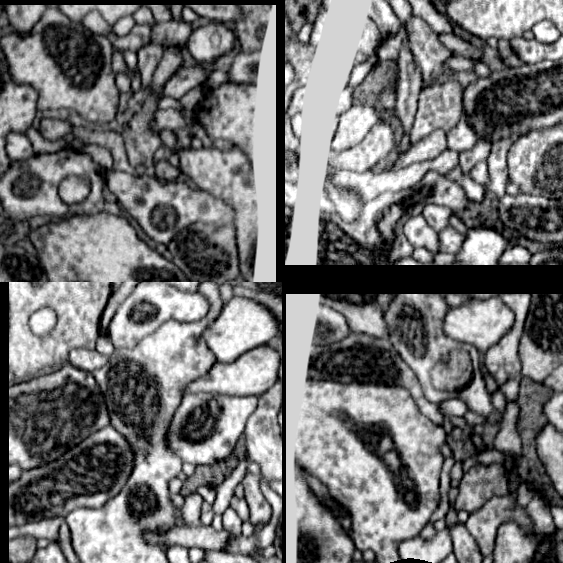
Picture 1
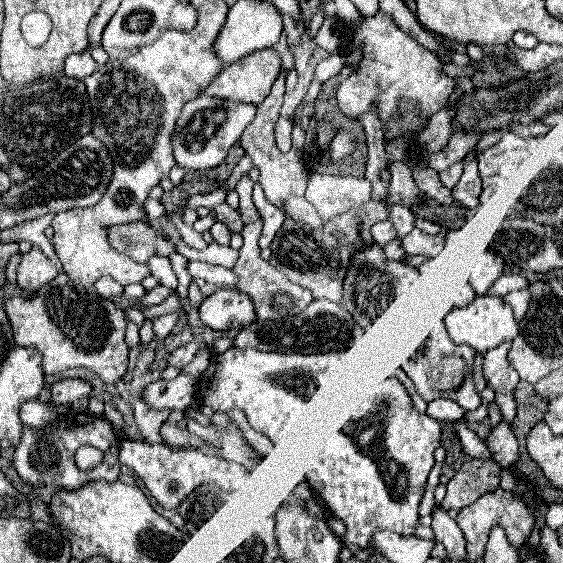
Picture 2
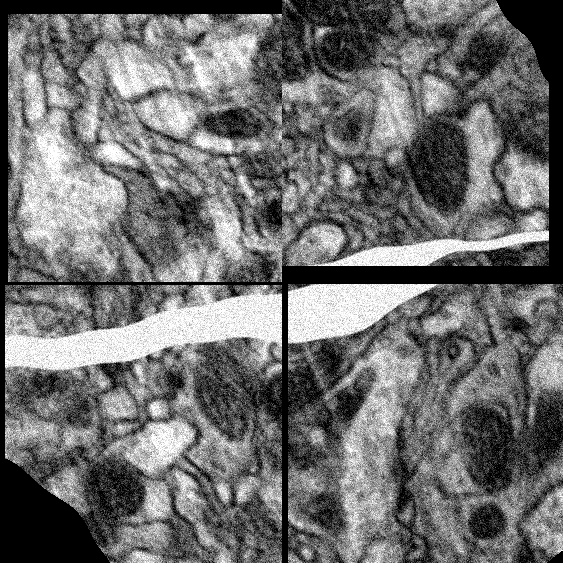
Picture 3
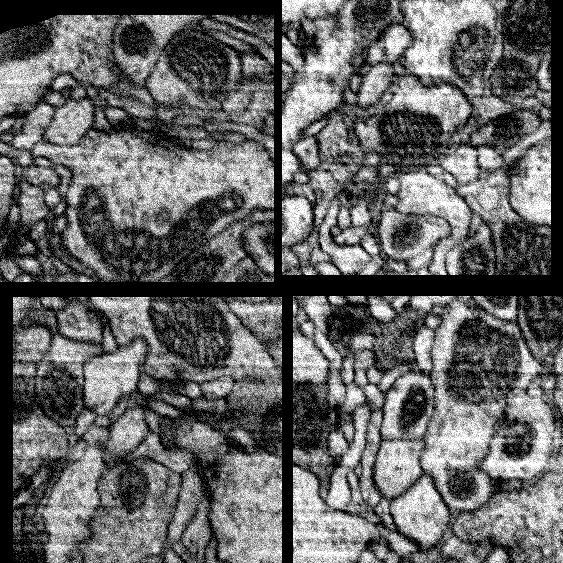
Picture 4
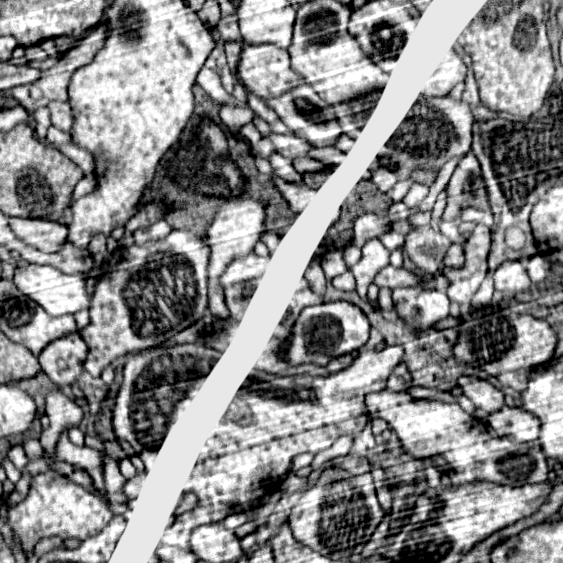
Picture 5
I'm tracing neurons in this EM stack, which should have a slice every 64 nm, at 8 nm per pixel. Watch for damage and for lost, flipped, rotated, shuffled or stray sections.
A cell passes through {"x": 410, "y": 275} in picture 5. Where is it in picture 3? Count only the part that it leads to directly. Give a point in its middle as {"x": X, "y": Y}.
{"x": 322, "y": 184}

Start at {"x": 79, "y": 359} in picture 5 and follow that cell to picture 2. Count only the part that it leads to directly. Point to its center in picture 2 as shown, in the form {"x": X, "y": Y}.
{"x": 501, "y": 378}

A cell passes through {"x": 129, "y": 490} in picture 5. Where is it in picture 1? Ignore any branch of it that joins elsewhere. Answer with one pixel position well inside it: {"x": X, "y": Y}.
{"x": 466, "y": 550}

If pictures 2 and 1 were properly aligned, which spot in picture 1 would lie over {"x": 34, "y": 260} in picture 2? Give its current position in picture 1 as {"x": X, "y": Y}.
{"x": 51, "y": 556}

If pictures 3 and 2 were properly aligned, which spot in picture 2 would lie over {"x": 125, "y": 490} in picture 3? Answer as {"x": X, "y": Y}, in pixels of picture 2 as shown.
{"x": 544, "y": 336}

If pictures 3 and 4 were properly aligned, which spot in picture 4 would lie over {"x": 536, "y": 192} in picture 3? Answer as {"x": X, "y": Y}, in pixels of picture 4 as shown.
{"x": 422, "y": 43}

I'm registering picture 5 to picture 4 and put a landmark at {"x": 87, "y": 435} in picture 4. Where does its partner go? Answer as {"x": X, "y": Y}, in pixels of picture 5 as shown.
{"x": 16, "y": 256}

